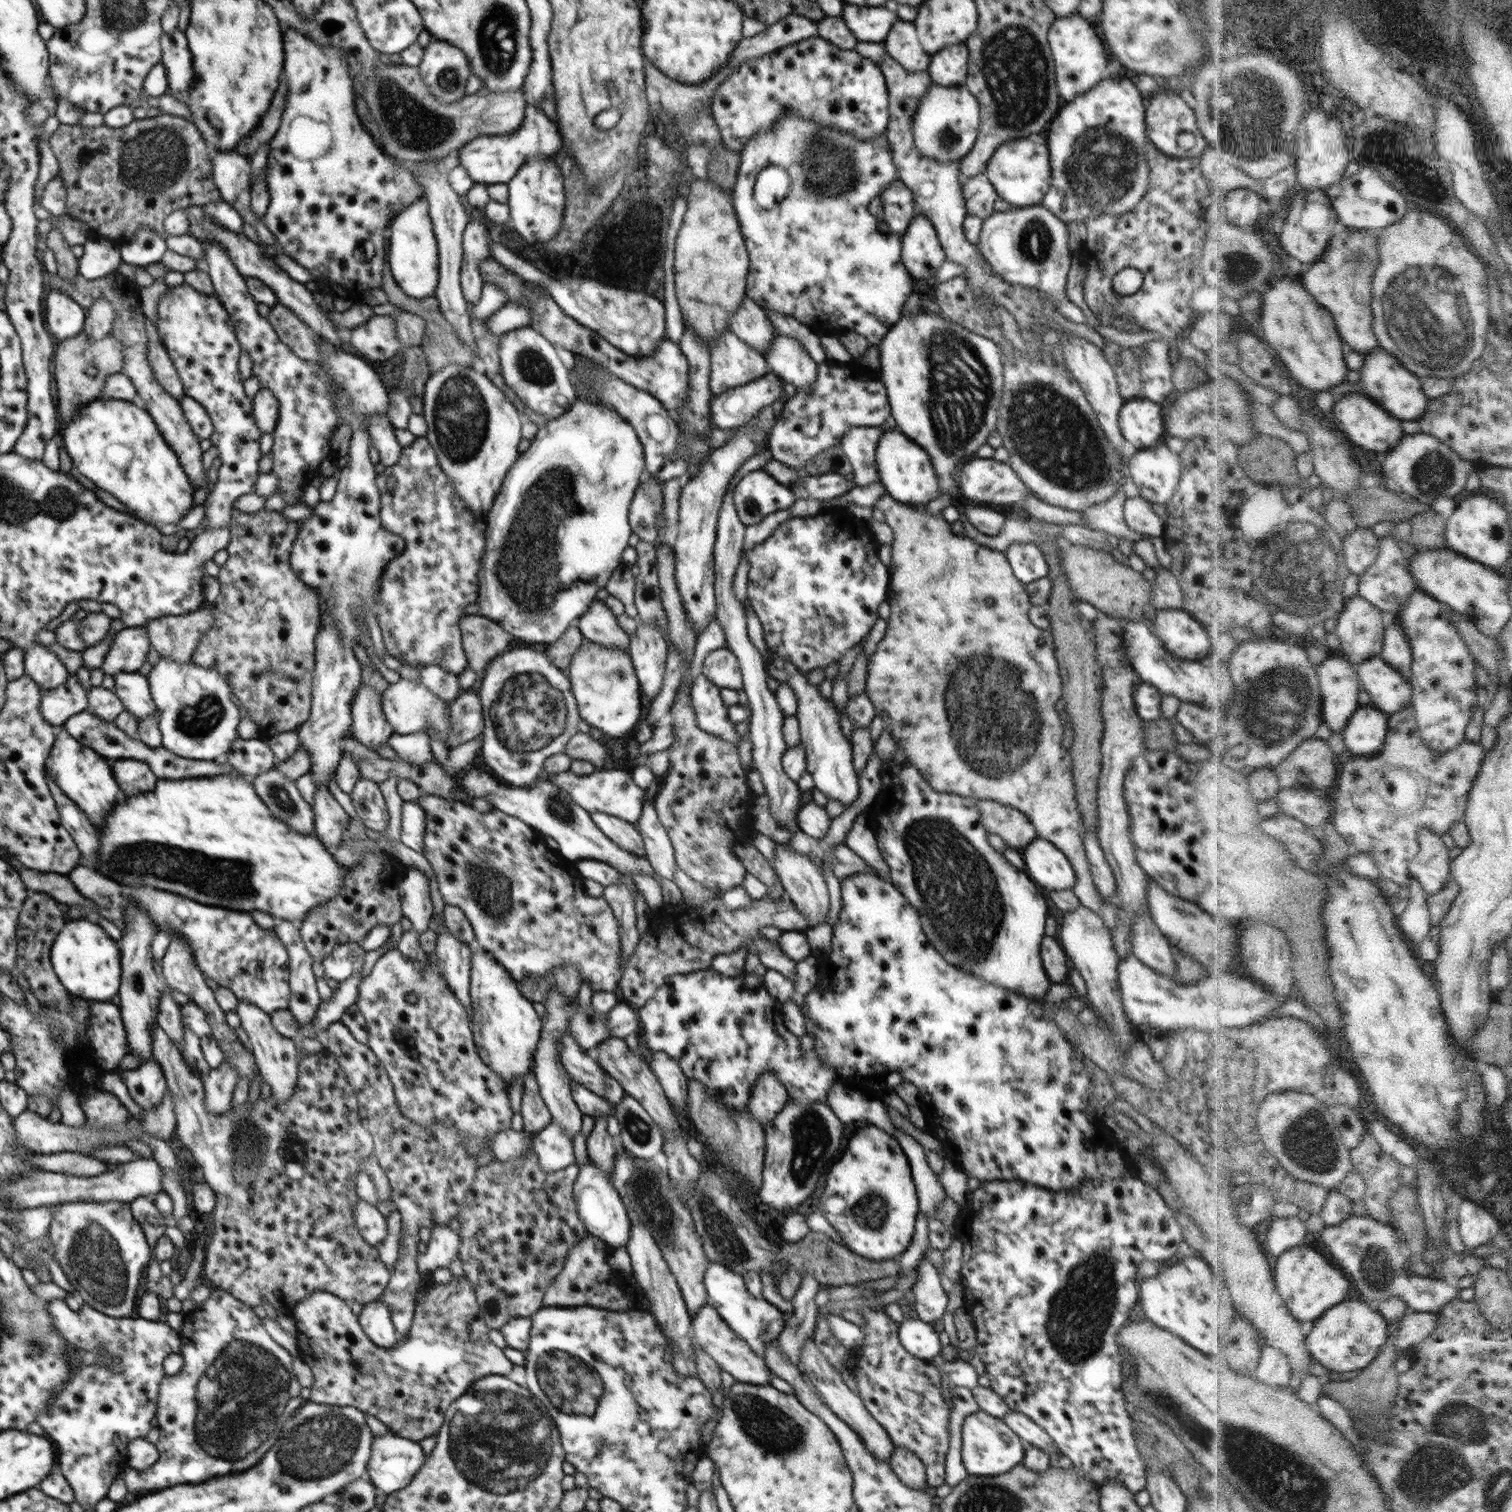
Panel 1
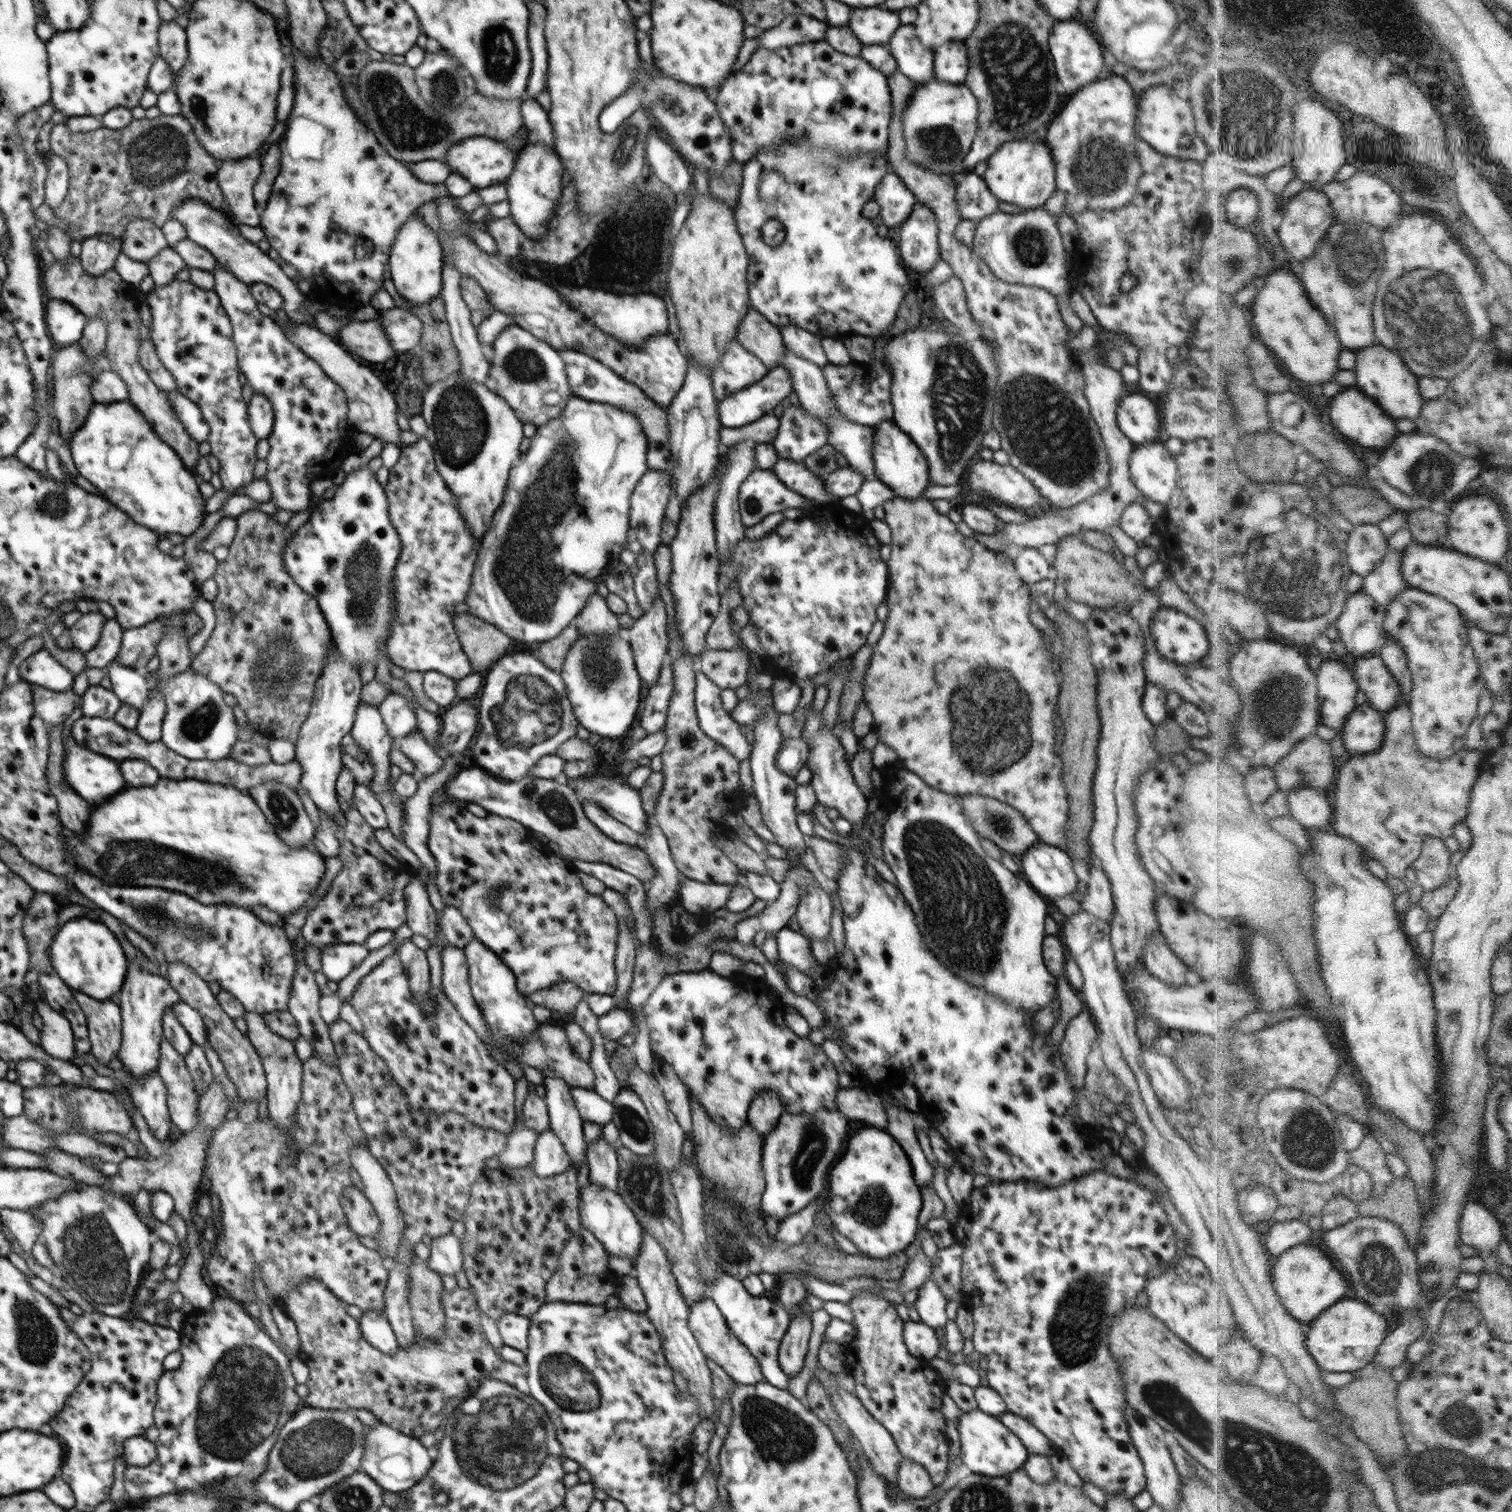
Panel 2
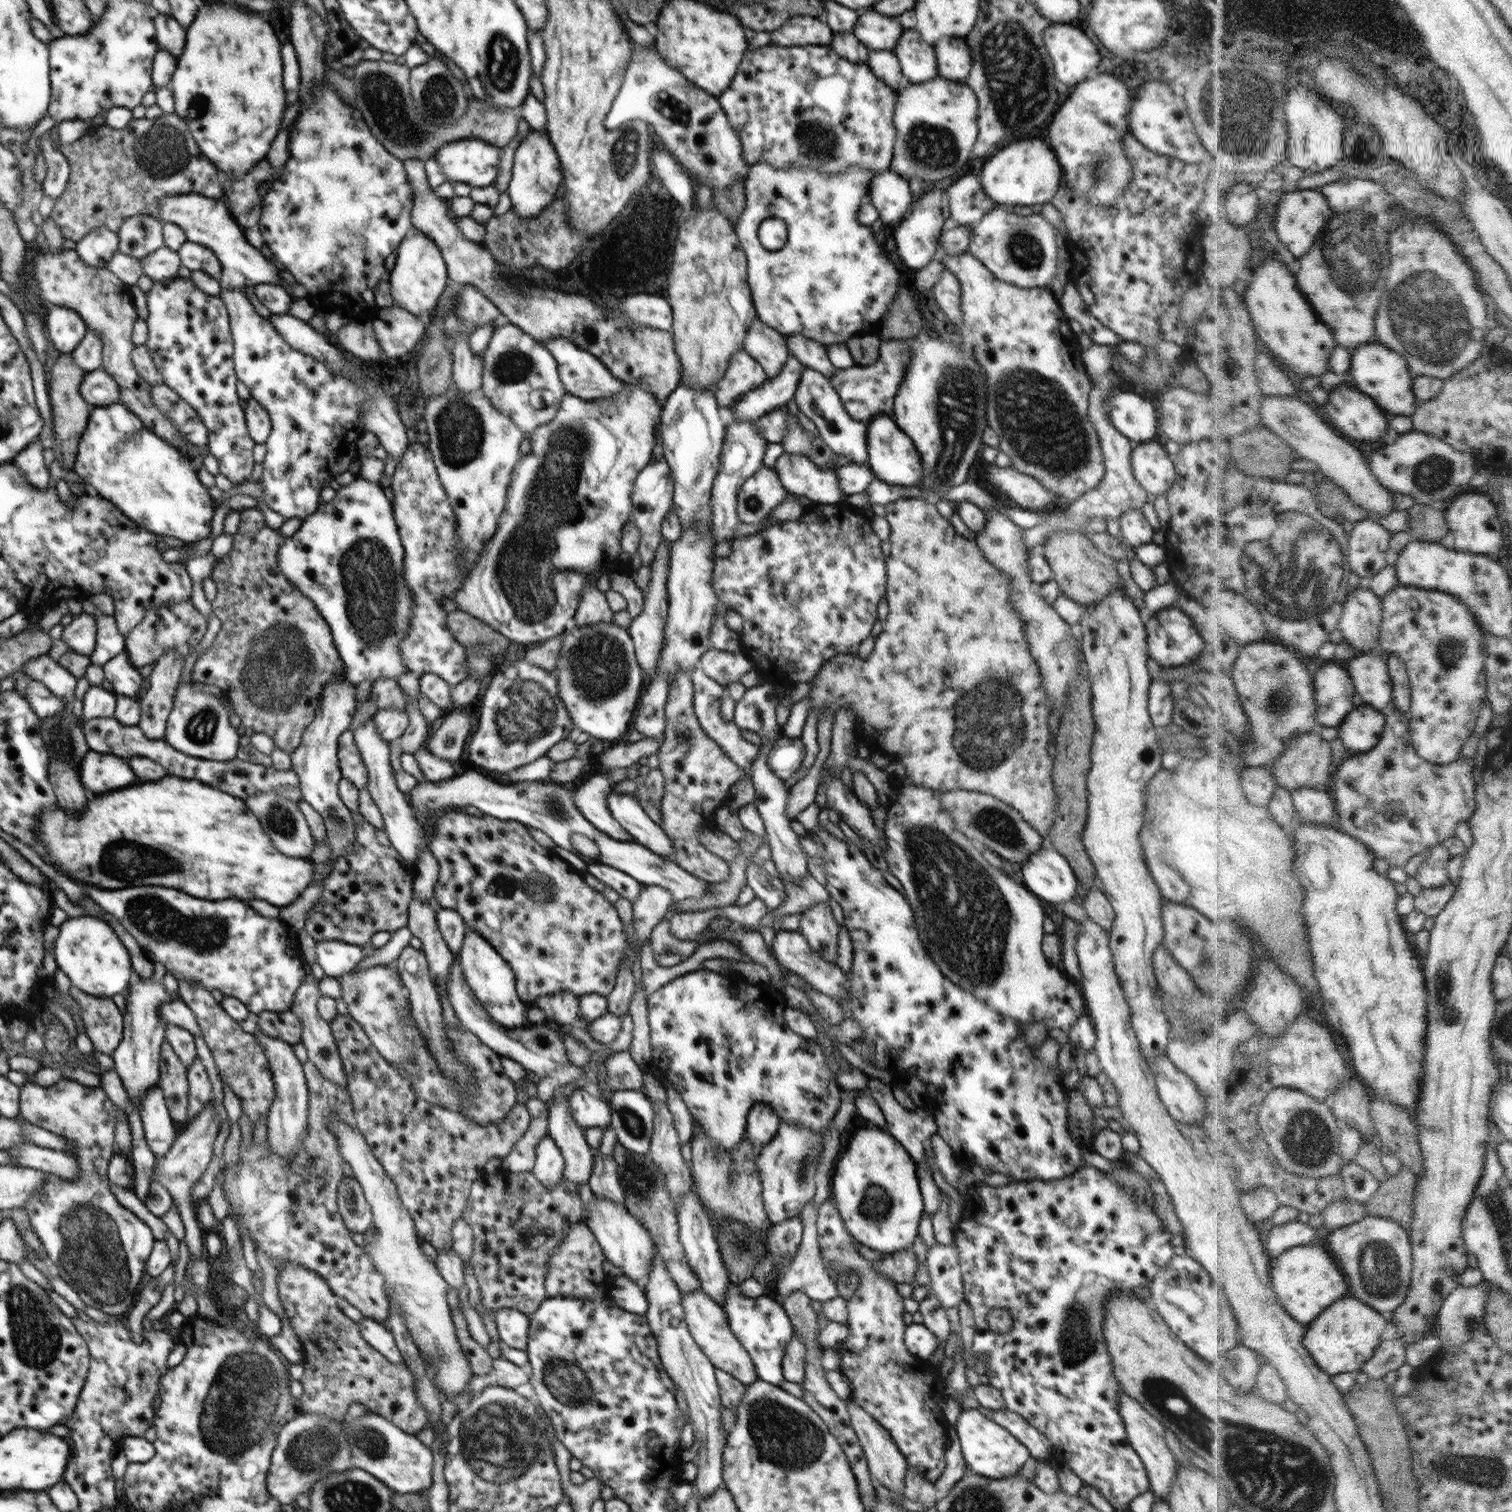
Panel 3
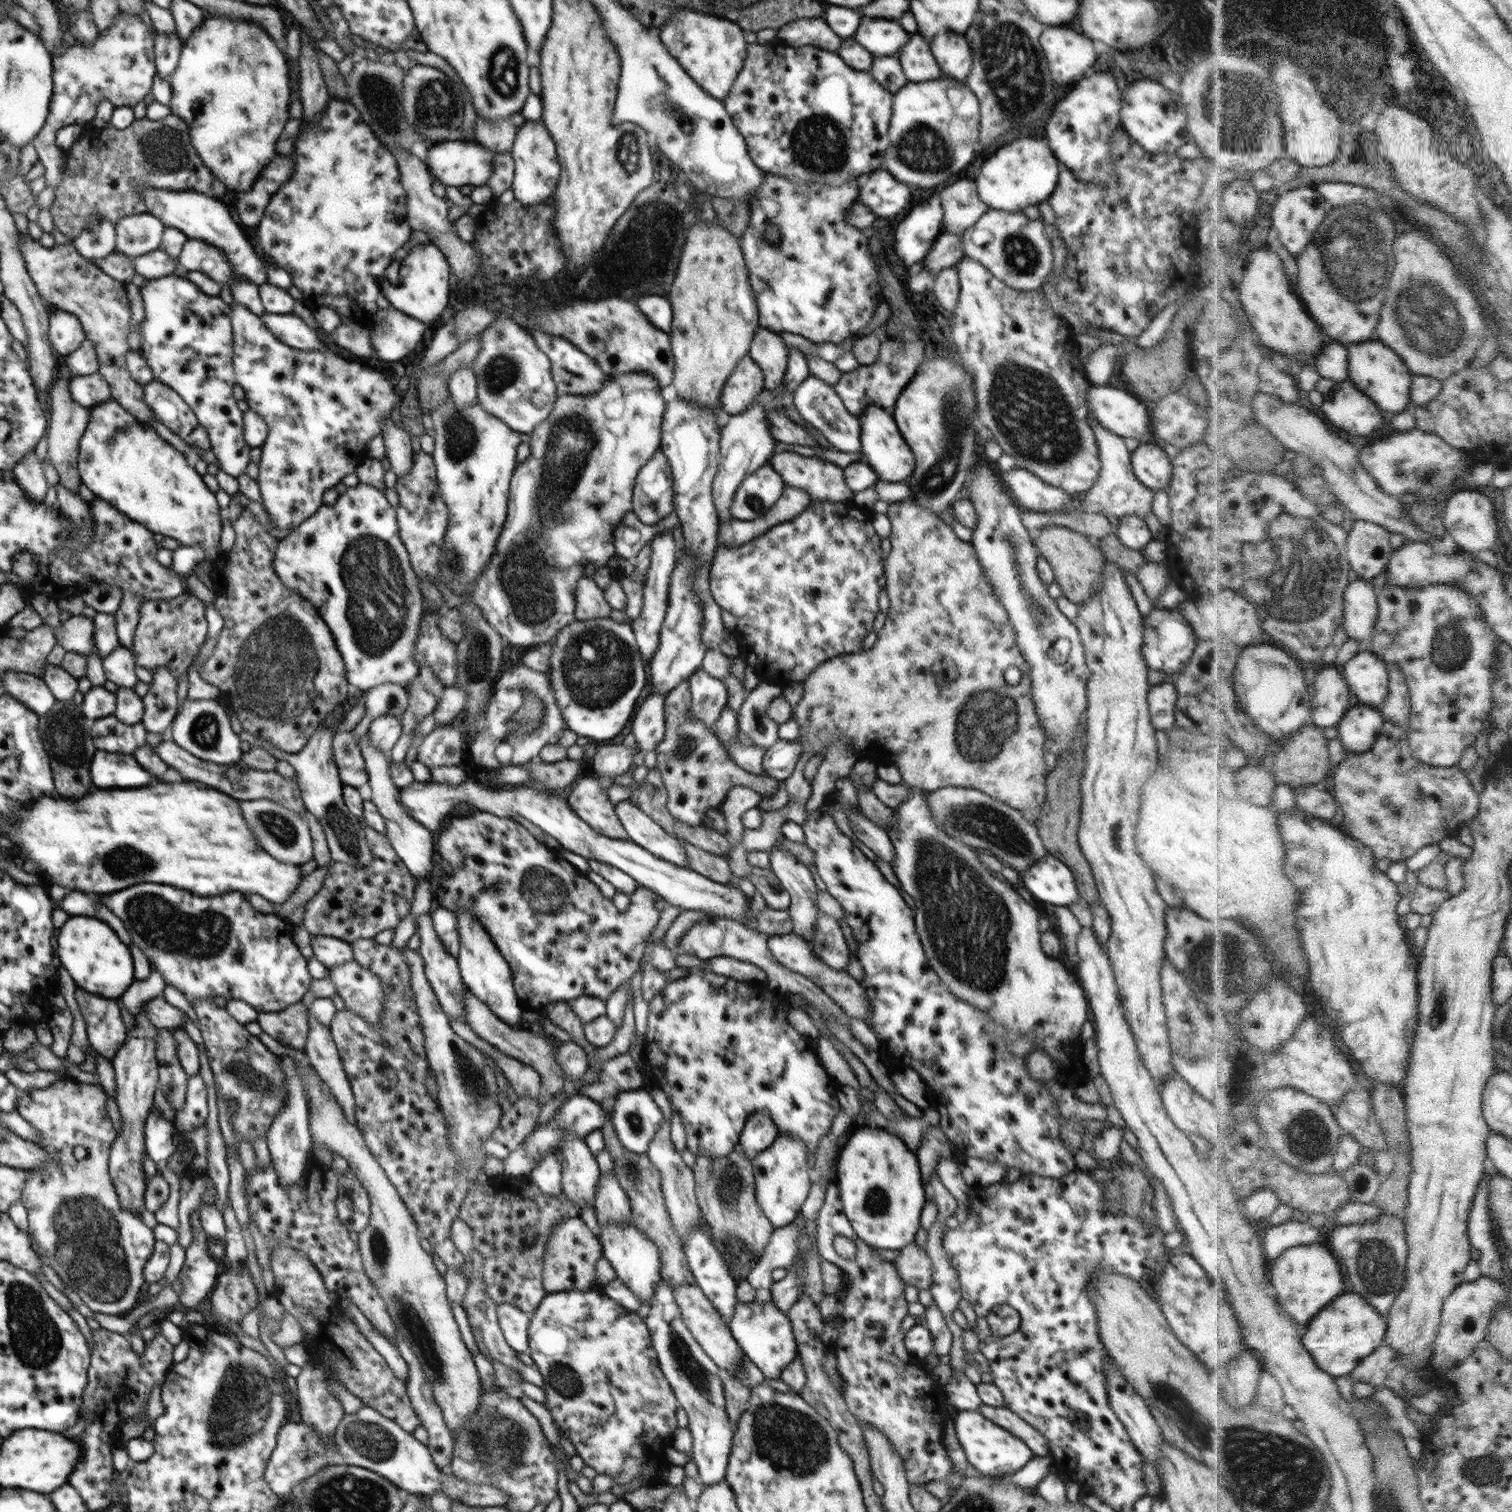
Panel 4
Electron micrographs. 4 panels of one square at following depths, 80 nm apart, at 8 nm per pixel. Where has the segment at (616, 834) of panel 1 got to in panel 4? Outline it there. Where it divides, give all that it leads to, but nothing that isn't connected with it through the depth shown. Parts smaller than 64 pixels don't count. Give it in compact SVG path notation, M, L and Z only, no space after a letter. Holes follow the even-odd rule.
M581 776L566 792L566 798L570 809L596 833L615 840L630 841L614 812L614 805L608 799L607 789L602 788L599 780Z

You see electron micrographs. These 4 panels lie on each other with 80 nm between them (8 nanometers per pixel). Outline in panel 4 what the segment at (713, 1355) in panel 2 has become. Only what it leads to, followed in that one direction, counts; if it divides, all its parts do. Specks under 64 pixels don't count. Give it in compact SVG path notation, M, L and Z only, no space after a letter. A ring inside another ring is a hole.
M684 1284L684 1286L674 1287L674 1298L676 1304L682 1312L682 1321L692 1333L692 1336L698 1341L698 1344L704 1349L704 1352L719 1366L733 1377L738 1374L741 1358L746 1357L741 1346L734 1340L729 1329L729 1324L722 1321L722 1317L702 1290L695 1284Z

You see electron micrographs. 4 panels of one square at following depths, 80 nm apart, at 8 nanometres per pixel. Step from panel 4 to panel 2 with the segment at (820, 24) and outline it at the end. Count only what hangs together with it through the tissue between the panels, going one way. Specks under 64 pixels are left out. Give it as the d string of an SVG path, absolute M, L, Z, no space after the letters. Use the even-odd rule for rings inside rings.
M788 15L778 26L764 30L758 36L758 48L774 50L825 40L827 25L808 15Z

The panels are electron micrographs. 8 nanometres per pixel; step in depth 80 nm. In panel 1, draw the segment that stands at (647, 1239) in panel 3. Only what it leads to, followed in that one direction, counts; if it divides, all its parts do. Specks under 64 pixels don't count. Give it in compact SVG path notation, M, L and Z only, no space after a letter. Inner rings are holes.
M588 1160L586 1165L579 1167L573 1193L580 1222L586 1227L587 1232L604 1241L611 1250L620 1249L620 1246L626 1247L631 1238L631 1216L628 1216L627 1206L619 1192L595 1162Z

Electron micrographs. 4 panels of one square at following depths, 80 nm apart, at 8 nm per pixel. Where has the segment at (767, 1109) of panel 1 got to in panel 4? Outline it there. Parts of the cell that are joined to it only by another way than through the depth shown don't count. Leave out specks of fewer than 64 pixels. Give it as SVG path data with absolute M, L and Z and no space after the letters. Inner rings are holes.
M755 1112L749 1116L741 1132L737 1148L750 1160L754 1159L779 1136L774 1121L763 1112Z

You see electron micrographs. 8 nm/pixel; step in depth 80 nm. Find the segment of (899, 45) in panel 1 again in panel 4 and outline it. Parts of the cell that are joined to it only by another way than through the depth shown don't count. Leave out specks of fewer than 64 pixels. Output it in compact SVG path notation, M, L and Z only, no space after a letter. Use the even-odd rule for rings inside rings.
M918 32L910 33L910 42L901 49L898 59L905 77L910 82L926 82L944 76L928 41Z

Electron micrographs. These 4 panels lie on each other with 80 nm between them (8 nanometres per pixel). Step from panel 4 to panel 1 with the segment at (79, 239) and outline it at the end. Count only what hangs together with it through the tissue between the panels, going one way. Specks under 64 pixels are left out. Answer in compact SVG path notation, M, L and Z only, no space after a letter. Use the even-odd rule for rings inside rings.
M89 238L83 247L83 255L78 259L78 270L86 280L96 280L118 270L121 249L115 242L104 238Z

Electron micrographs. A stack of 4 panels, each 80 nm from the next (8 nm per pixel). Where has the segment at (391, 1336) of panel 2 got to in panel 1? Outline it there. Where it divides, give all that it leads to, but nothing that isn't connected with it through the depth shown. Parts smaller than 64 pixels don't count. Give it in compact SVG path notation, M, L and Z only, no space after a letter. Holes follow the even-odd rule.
M381 1298L363 1306L358 1321L365 1335L376 1346L390 1348L397 1343L398 1334L391 1320L390 1309Z

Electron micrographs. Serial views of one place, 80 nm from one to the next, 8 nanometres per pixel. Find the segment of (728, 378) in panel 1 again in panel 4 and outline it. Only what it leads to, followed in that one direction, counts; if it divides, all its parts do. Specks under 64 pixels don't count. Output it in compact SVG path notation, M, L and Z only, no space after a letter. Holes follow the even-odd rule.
M746 356L739 361L721 392L721 408L730 415L742 414L765 390L763 372Z

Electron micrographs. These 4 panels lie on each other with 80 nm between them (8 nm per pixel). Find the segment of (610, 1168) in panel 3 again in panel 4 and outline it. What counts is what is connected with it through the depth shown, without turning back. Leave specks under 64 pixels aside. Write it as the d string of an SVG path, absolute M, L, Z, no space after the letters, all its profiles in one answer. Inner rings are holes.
M613 1170L601 1172L593 1206L599 1224L632 1221L631 1212L633 1210L629 1198L622 1190Z

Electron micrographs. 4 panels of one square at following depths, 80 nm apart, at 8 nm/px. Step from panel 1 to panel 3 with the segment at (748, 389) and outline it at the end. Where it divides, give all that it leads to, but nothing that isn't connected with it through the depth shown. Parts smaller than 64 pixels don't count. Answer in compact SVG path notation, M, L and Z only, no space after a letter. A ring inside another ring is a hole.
M790 355L778 376L768 378L729 408L732 411L733 422L756 422L767 412L785 407L795 397L804 370L802 366Z

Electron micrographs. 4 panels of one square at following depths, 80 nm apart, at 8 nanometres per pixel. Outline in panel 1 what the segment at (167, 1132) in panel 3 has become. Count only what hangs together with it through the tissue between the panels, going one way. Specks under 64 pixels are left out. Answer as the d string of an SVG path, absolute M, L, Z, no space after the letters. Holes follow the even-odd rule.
M154 1058L142 1062L137 1069L120 1071L130 1096L143 1110L153 1110L167 1093L167 1082L162 1067Z

